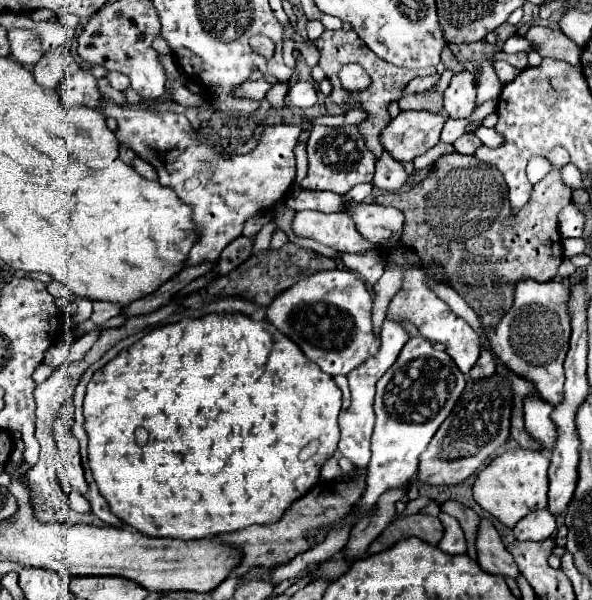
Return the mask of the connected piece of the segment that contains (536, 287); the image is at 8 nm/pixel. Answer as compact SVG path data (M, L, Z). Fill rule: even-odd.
M431 279L431 289L461 317L471 325L481 337L487 337L491 349L495 351L499 363L503 363L509 371L523 377L525 381L533 383L539 395L557 405L563 399L563 361L569 351L569 337L571 337L571 317L567 311L569 301L569 287L559 281L537 283L533 279L519 279L515 285L513 307L503 315L497 327L485 331L481 327L481 319L477 313L459 297L459 293L447 285L439 285Z

